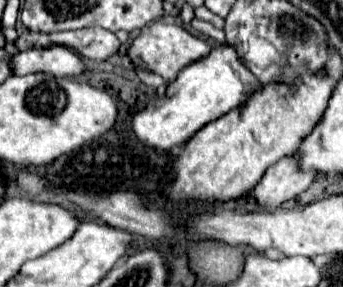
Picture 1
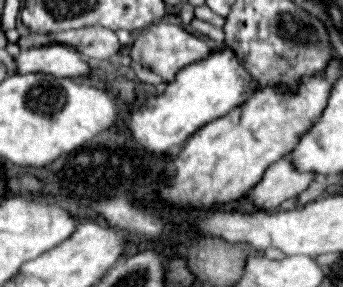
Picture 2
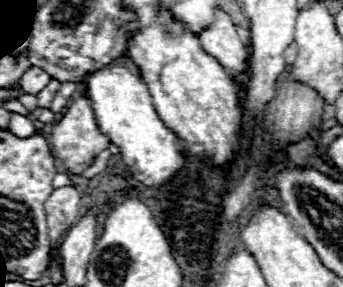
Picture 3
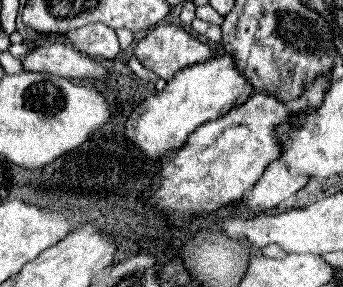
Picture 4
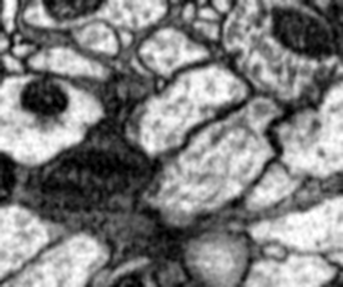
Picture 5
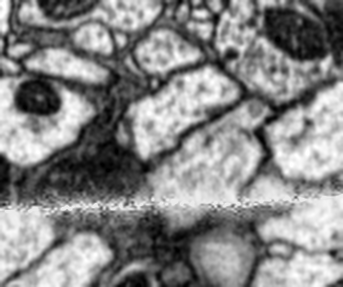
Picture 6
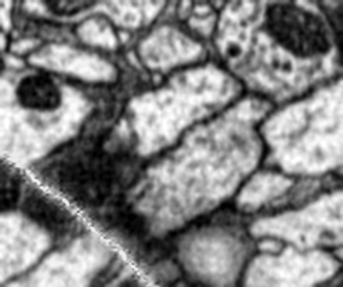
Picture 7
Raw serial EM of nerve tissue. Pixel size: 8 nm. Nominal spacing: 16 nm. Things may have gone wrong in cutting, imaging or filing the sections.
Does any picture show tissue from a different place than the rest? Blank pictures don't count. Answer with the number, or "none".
none

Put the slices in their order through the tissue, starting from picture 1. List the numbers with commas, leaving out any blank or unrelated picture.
1, 2, 3, 4, 5, 6, 7

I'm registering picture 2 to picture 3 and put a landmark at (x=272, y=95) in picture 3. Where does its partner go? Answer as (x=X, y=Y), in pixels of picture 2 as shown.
(x=230, y=238)

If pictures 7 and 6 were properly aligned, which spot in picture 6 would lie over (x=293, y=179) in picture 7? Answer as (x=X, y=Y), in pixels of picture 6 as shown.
(x=291, y=187)

